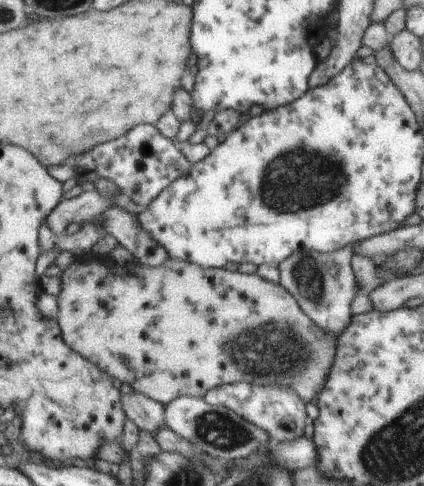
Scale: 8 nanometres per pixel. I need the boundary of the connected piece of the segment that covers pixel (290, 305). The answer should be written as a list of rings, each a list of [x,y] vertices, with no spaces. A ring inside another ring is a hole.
[[[76,256],[75,262],[63,272],[63,292],[61,298],[57,298],[59,305],[59,315],[57,317],[58,326],[62,330],[62,338],[66,344],[75,350],[87,361],[94,363],[99,368],[103,368],[113,378],[122,384],[130,384],[138,393],[146,394],[161,404],[171,404],[173,400],[182,396],[203,397],[210,390],[235,384],[236,382],[249,382],[257,386],[289,386],[293,388],[305,402],[315,403],[318,395],[325,390],[331,368],[335,364],[337,356],[337,345],[339,337],[327,334],[321,330],[315,321],[307,316],[301,308],[298,300],[280,283],[265,280],[258,273],[244,274],[243,272],[230,272],[224,268],[203,268],[201,264],[179,260],[179,258],[169,258],[164,266],[145,266],[139,264],[137,268],[119,269],[116,263],[112,267],[102,266],[102,260],[95,256]]]

